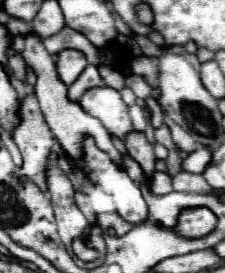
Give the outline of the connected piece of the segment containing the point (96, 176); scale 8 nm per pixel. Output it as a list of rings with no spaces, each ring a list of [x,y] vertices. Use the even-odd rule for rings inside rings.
[[[84,137],[82,151],[86,175],[94,185],[112,195],[118,215],[132,225],[144,223],[148,219],[148,205],[142,197],[138,183],[132,181],[128,173],[108,155],[104,155],[104,151],[96,147],[92,137]]]

